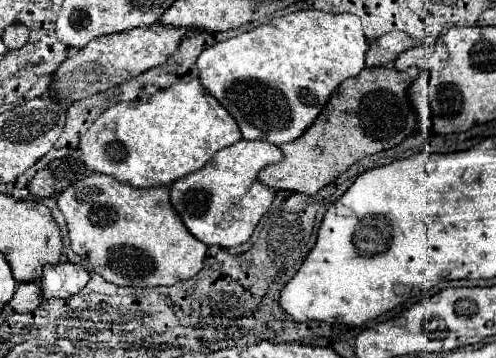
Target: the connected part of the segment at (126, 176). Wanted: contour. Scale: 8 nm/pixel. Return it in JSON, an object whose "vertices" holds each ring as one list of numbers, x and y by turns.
{"vertices":[[199,80,179,82,167,90,159,90,153,96,143,94,131,102,119,102,107,108,91,128,79,138,81,162,85,168,113,176,119,182,131,184,135,188,153,188,153,186,169,186,173,180,183,178,205,166,207,160,215,156,217,150,231,146,241,140,241,132,237,130,237,122,229,116,229,112,201,88]]}

